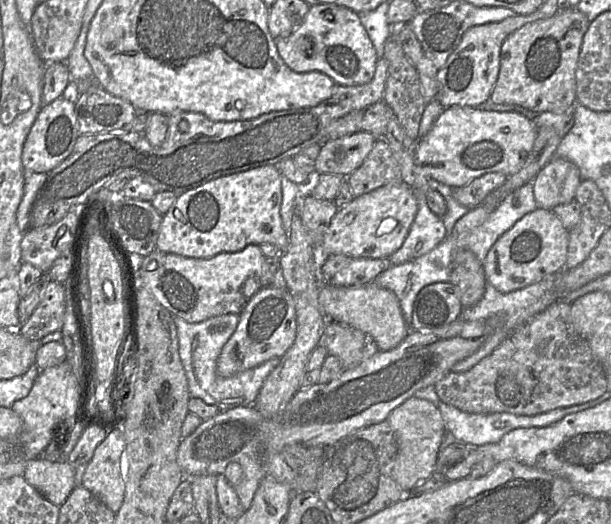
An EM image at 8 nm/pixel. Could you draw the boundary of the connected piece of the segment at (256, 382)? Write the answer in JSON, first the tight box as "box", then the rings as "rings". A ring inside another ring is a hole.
{"box":[174,313,280,411],"rings":[[[232,313],[212,317],[199,323],[189,323],[174,316],[179,340],[179,355],[187,376],[189,394],[209,405],[217,406],[220,411],[238,406],[251,406],[269,374],[280,363],[280,358],[272,358],[255,368],[231,377],[218,375],[217,360],[223,347],[236,331],[239,320],[240,314]]]}

